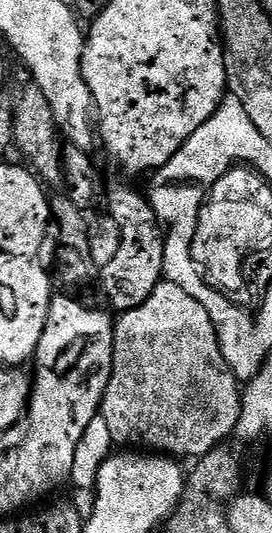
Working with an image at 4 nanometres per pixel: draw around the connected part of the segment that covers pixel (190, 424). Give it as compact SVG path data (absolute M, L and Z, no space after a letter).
M161 281L149 293L149 297L141 305L137 305L132 311L122 312L114 320L115 324L115 352L113 353L113 369L109 377L109 385L105 389L105 397L101 408L101 422L109 429L112 444L121 446L123 449L146 449L151 453L162 453L168 457L180 457L179 455L192 455L198 457L209 453L215 447L224 442L223 439L228 434L234 432L239 423L239 414L243 408L243 396L241 394L240 380L236 379L233 369L225 361L221 353L221 345L218 344L217 331L213 321L210 320L209 313L205 311L205 306L201 305L196 298L189 296L181 289L181 285Z

